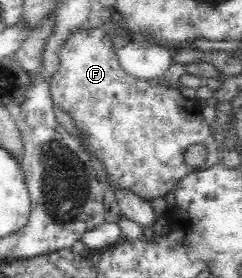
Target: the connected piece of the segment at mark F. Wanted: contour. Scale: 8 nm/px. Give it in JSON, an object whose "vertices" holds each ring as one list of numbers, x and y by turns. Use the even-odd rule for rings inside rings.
{"vertices":[[90,28,81,30,78,33,75,33,69,40,65,40,63,44,59,45,57,48,57,58,58,58,58,66,55,69,55,74,51,76,51,84,49,84,50,94,52,96,52,101,54,102,54,106,61,106,69,116,75,122,75,126,82,136,82,140,84,140,83,148,87,148,90,150,97,158,105,165,105,170,108,174,108,180,110,182,110,186,112,191,115,192,117,189,129,189,129,191,137,194,137,196,145,199,145,201,152,202,156,198,164,198,165,194,169,192,171,189,175,189,175,186,179,184,180,180,195,172,196,170,200,170,201,168,211,168,215,166,217,163,221,162,220,160,220,152,217,151,217,145,215,139,213,138,213,134,210,131,209,124,203,119,202,116,195,112,191,112,191,106,193,102,187,100,181,92,178,90,173,90,173,88,165,88,161,86,161,83,158,86,151,87,148,80,139,79,135,76,131,76,121,68,119,65,119,61,117,60,117,51,113,50,113,38,118,33,103,33,103,30,100,28],[191,144,205,144,207,147,208,153,206,159,204,160,204,164,199,168,189,167,185,160,183,159,183,154,185,154,185,150,187,150,188,146]]}

